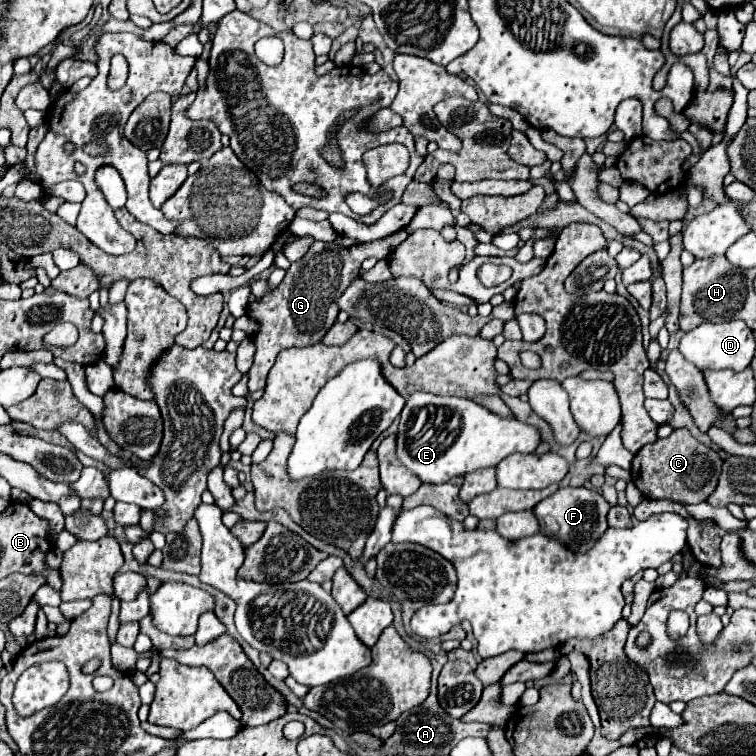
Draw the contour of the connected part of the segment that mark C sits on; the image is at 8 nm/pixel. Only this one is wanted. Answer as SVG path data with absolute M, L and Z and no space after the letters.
M677 428L669 438L647 444L635 454L631 476L645 498L667 498L673 502L699 504L705 502L717 488L721 466L723 460L713 448L693 438L687 428Z

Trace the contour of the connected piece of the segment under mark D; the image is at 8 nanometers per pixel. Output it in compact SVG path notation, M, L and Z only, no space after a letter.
M731 320L723 324L711 324L703 322L697 328L689 330L681 342L679 342L681 354L693 362L699 370L723 370L731 368L735 372L741 372L749 366L753 352L755 352L755 338L751 328L743 320Z

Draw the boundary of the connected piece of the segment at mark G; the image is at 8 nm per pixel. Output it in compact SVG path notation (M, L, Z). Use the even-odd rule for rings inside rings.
M313 242L309 252L293 262L283 282L261 300L255 300L247 308L247 316L259 324L253 336L257 346L253 366L249 370L249 390L261 390L267 374L275 364L277 354L289 346L313 346L321 342L327 330L337 320L337 296L355 280L361 270L361 262L367 258L367 244L341 246L337 242Z

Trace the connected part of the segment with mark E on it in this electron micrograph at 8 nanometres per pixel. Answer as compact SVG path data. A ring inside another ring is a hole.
M415 392L399 416L397 458L421 482L445 484L455 476L497 466L509 454L535 452L539 442L537 428L515 418L501 418L469 398Z

